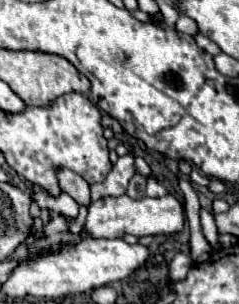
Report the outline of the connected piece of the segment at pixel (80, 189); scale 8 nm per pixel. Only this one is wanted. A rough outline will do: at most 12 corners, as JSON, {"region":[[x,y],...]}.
{"region":[[61,168],[59,186],[79,206],[89,206],[89,184]]}

